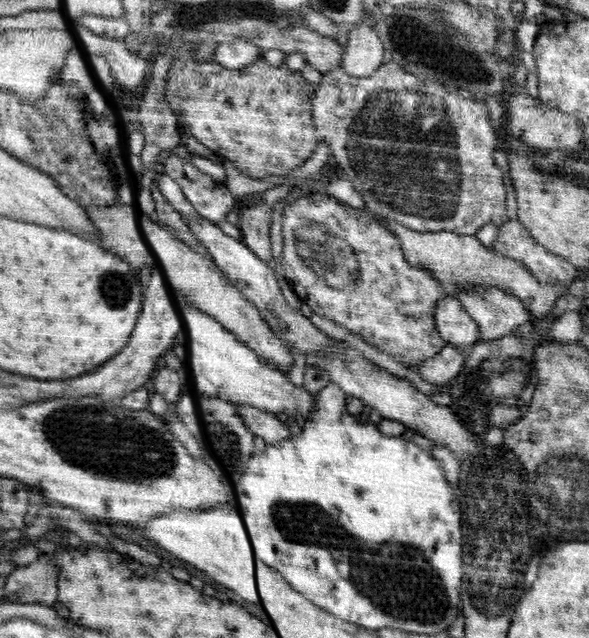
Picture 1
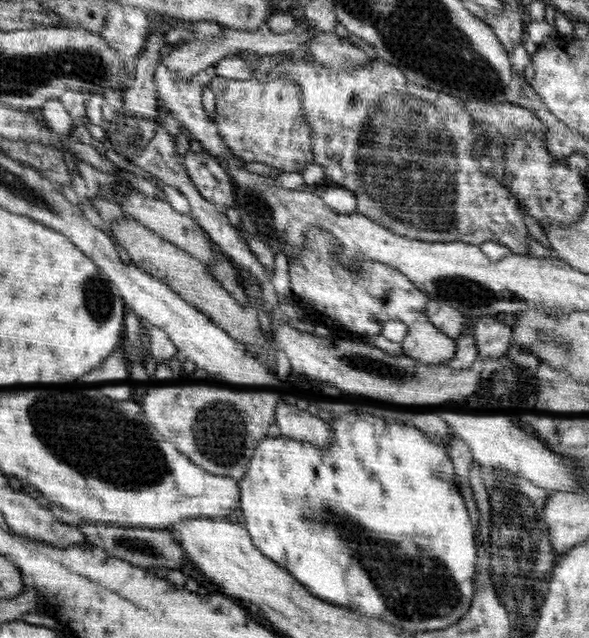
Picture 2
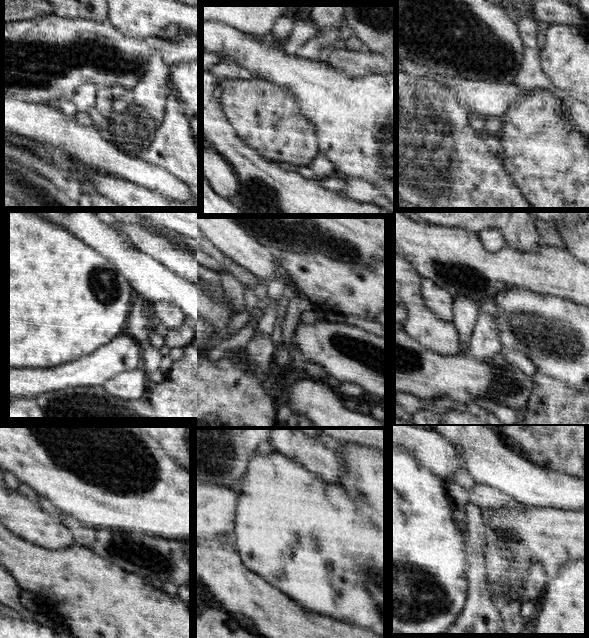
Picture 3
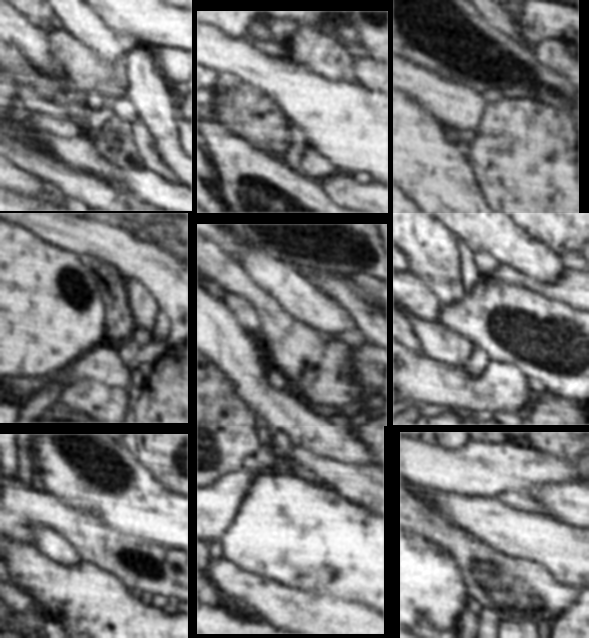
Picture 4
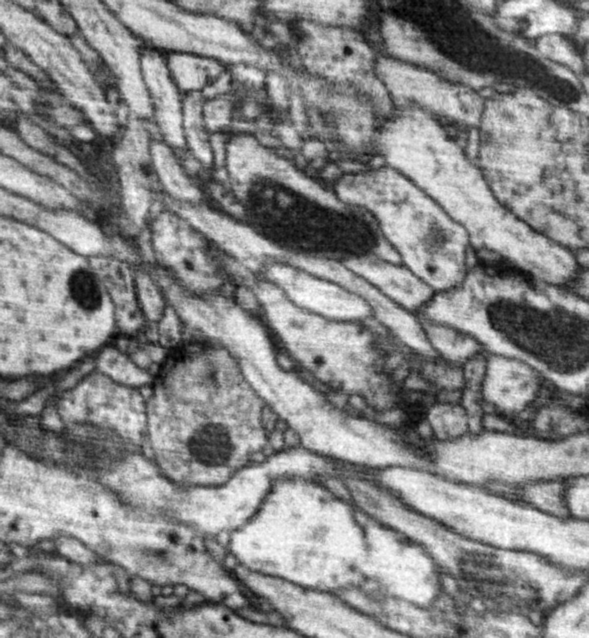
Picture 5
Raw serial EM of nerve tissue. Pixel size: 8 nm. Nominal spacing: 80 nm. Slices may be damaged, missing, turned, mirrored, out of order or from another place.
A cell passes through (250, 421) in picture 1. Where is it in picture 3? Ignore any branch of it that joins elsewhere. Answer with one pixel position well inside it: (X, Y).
(316, 456)

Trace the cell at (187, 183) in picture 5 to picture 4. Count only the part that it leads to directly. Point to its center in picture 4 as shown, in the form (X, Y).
(145, 141)

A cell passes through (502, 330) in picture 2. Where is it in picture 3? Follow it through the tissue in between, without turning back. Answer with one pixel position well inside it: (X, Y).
(485, 342)

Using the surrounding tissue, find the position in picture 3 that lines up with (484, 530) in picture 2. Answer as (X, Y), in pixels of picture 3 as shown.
(477, 541)

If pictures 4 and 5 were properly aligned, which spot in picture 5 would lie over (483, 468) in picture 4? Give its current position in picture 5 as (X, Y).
(475, 455)

